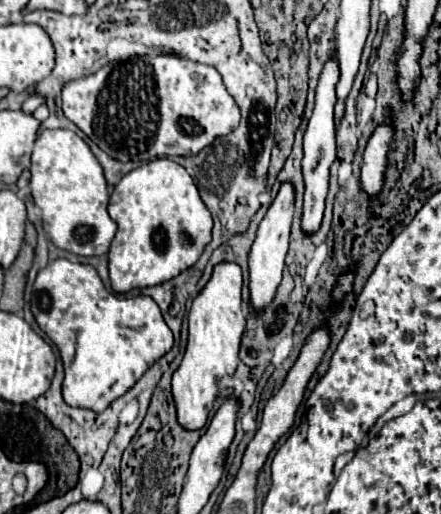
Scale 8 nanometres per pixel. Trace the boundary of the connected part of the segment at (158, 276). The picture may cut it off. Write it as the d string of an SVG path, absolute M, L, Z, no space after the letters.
M155 159L129 171L109 201L109 215L119 225L109 249L109 277L117 293L153 287L197 263L211 241L213 219L191 175L171 159Z

